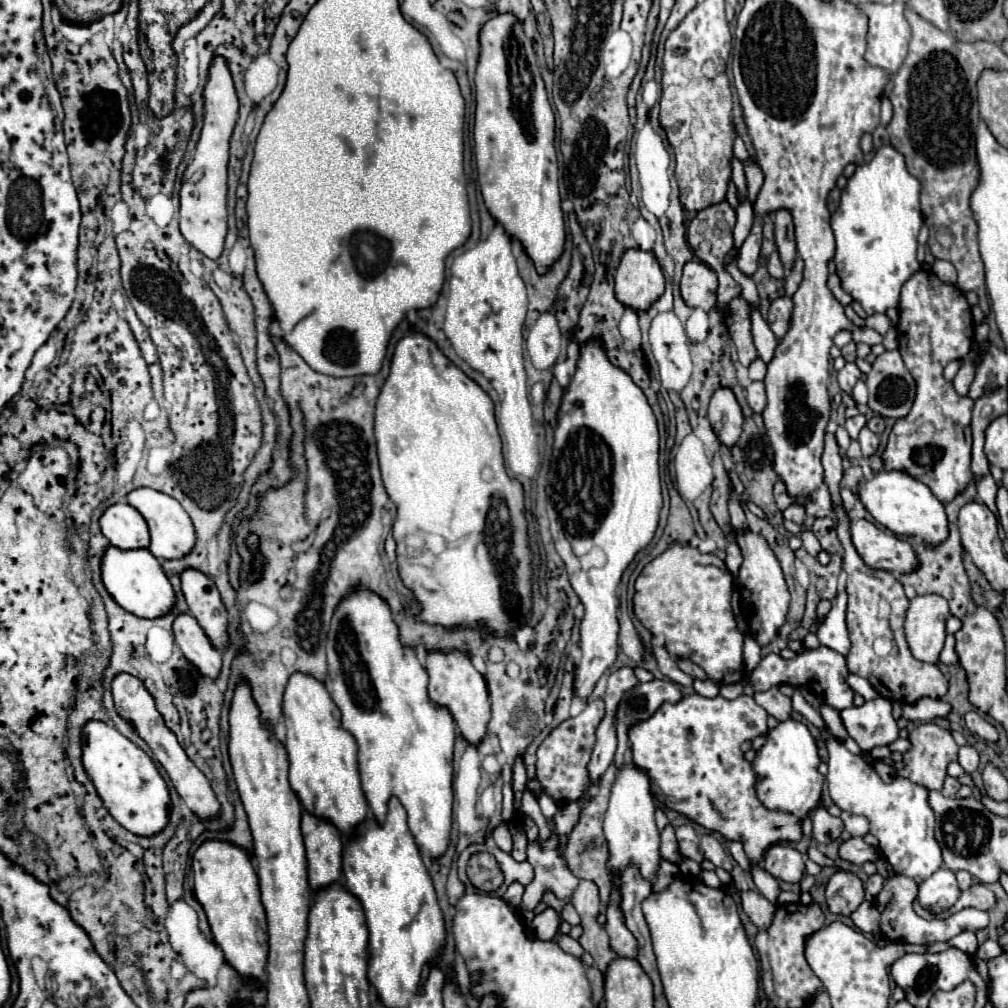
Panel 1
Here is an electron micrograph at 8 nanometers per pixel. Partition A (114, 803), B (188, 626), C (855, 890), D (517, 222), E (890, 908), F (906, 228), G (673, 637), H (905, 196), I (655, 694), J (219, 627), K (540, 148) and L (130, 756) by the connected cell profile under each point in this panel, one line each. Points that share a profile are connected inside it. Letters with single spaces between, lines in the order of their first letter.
A L
B
C
D K
E
F H
G
I
J

